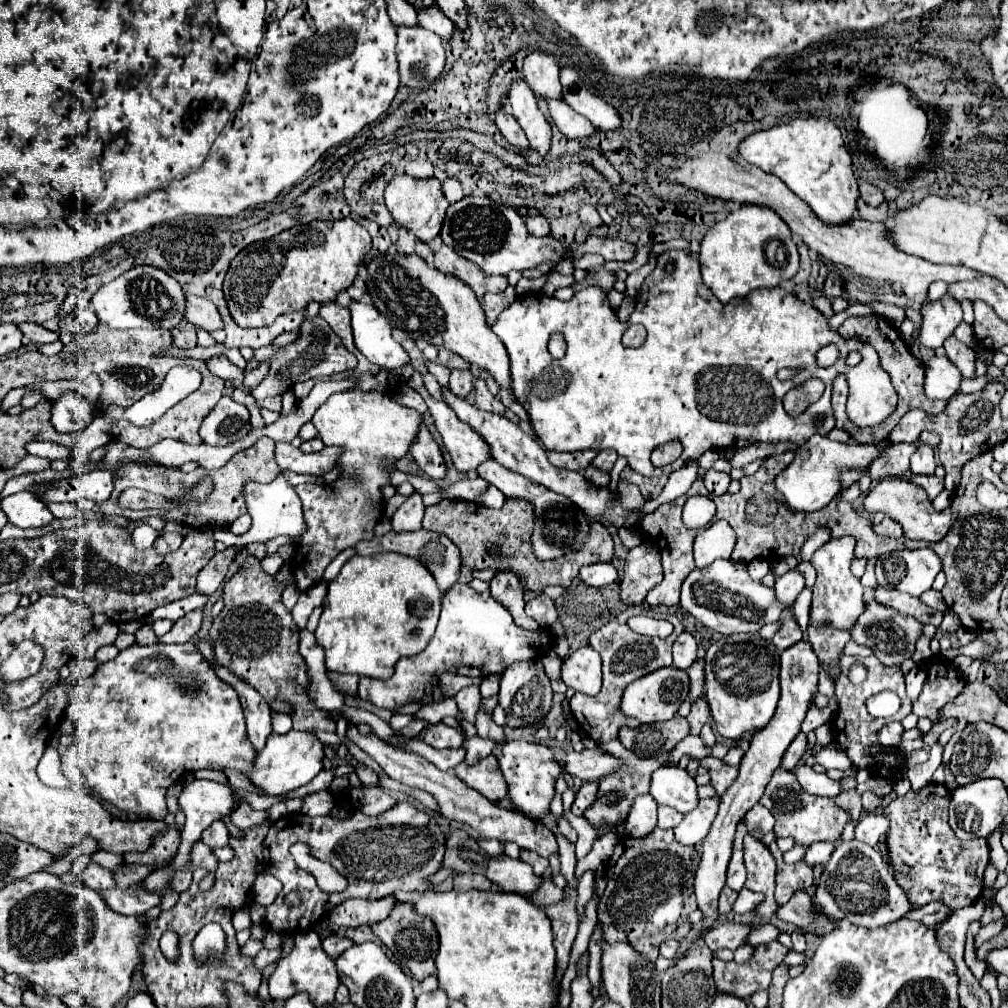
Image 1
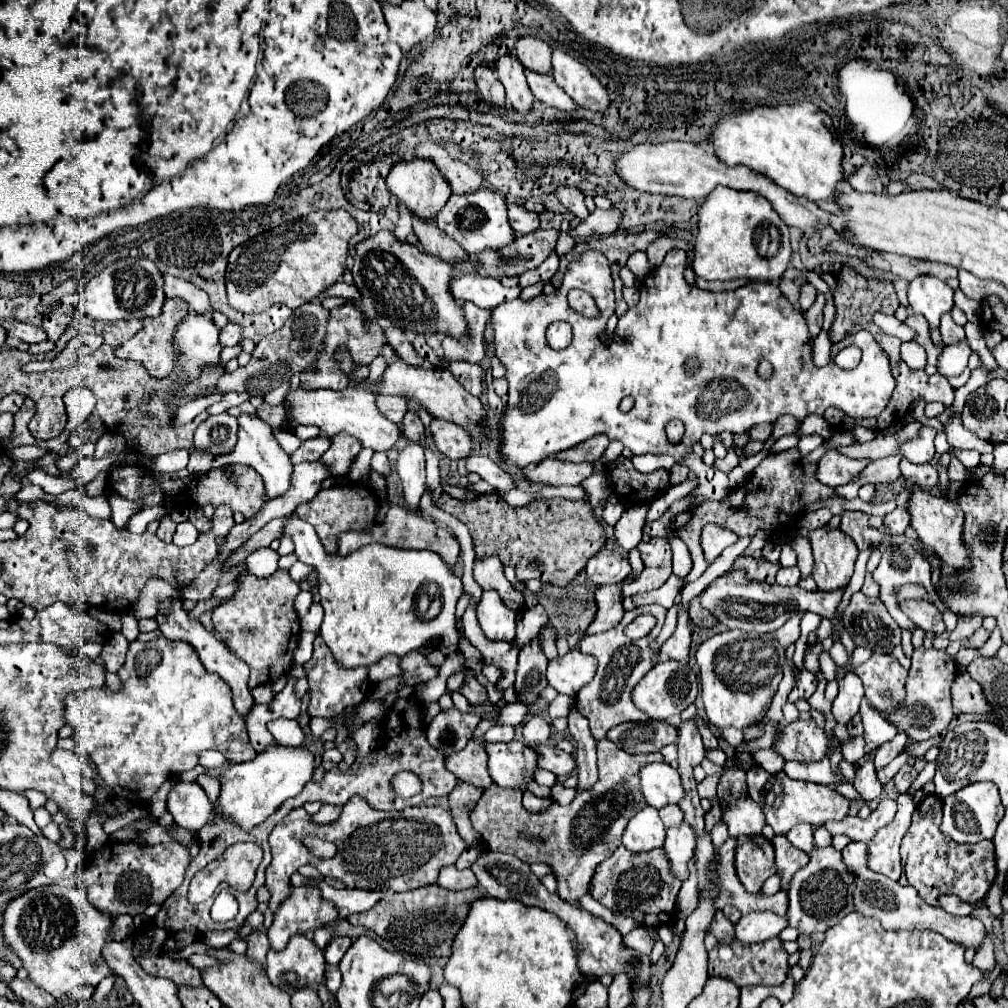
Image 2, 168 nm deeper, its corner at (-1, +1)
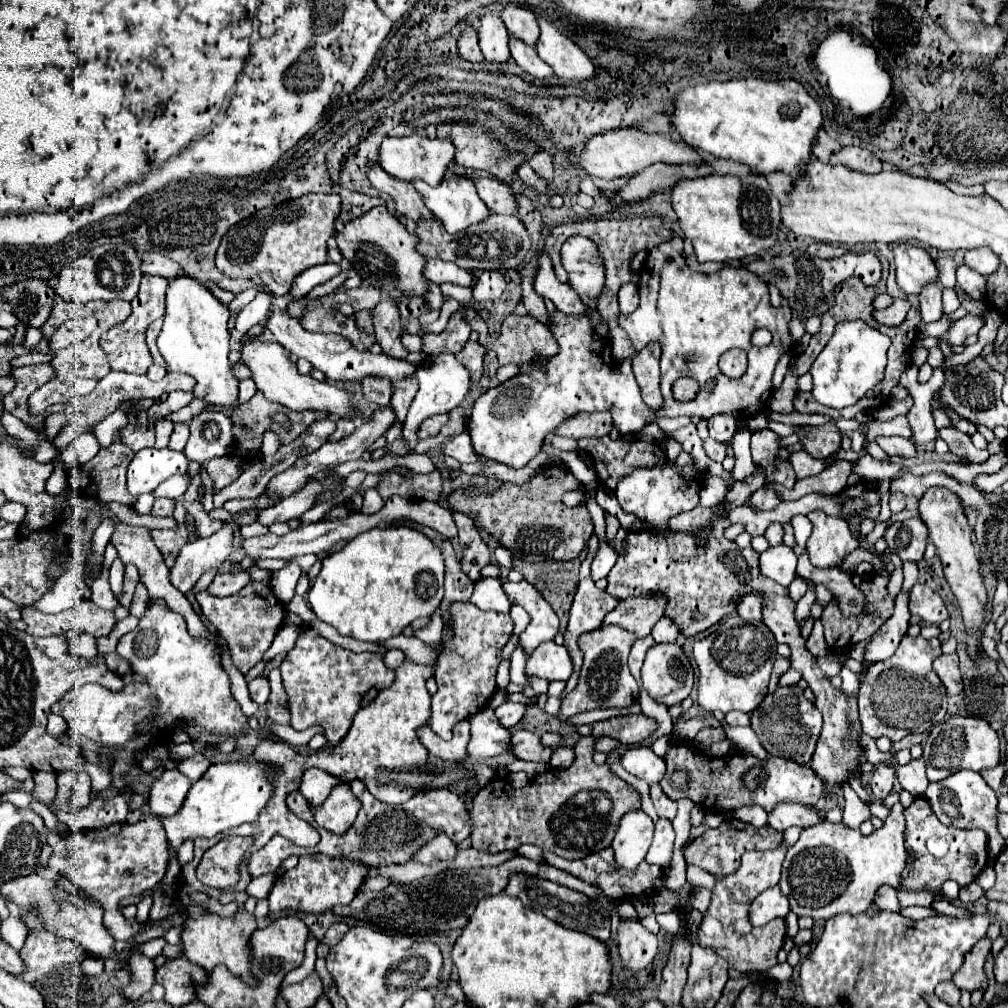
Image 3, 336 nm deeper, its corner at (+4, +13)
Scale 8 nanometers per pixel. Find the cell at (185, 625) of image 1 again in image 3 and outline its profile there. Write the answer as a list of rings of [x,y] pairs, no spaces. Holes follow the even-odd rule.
[[[241,571],[241,573],[237,573],[237,575],[233,575],[233,573],[223,573],[223,575],[217,575],[217,577],[213,579],[213,583],[209,585],[207,591],[213,593],[213,595],[219,595],[219,597],[223,597],[223,595],[233,595],[233,593],[241,591],[249,581],[251,581],[251,575],[249,575],[247,571]]]

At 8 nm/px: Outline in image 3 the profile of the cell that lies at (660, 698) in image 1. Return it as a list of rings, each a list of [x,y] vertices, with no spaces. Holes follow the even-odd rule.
[[[677,643],[653,645],[641,669],[643,687],[663,705],[681,703],[693,687],[693,667]]]

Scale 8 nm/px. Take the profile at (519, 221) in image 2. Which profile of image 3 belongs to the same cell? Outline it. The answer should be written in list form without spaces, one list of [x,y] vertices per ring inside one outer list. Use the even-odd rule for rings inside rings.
[[[471,175],[471,181],[475,183],[477,195],[483,199],[483,203],[489,207],[491,213],[501,213],[501,215],[517,213],[515,197],[505,183],[487,175]]]

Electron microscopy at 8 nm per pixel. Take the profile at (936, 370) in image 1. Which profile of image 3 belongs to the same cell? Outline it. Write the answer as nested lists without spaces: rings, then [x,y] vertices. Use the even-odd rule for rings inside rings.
[[[967,313],[963,319],[955,321],[947,333],[947,343],[951,345],[963,345],[963,341],[969,337],[969,335],[977,335],[979,329],[985,325],[985,319],[983,315],[971,315]]]

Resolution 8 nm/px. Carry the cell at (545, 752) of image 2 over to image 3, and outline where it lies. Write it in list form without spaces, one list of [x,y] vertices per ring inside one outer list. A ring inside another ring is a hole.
[[[517,729],[511,733],[511,753],[515,753],[517,759],[523,761],[543,761],[549,763],[551,757],[551,749],[543,747],[539,741],[539,735],[525,731],[525,729]]]

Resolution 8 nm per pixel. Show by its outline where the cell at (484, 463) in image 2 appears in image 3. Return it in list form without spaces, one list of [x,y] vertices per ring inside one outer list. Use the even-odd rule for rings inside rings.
[[[467,431],[451,437],[451,439],[447,441],[447,445],[443,447],[443,453],[445,453],[447,457],[457,459],[459,463],[475,463],[475,461],[477,461],[477,455],[473,453],[473,447],[471,447],[469,433],[467,433]]]

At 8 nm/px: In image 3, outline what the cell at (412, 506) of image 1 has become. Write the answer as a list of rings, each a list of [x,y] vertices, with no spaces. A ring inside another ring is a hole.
[[[435,353],[429,355],[419,367],[417,367],[417,379],[419,379],[419,391],[409,407],[407,419],[405,419],[405,427],[401,437],[405,441],[409,441],[409,445],[417,443],[417,429],[421,425],[423,419],[427,419],[429,415],[437,415],[437,413],[449,413],[451,409],[459,407],[461,401],[465,399],[465,395],[469,393],[469,371],[465,369],[465,365],[461,365],[453,353]]]

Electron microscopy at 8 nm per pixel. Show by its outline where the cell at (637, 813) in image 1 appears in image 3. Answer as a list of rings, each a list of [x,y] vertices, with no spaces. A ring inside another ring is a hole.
[[[639,809],[633,813],[625,813],[611,843],[615,853],[615,863],[623,869],[637,869],[637,865],[645,859],[645,853],[653,839],[653,821]]]

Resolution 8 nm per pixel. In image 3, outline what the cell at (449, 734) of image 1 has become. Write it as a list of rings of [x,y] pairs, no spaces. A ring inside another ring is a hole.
[[[471,601],[449,603],[449,623],[453,637],[439,651],[435,667],[435,681],[439,689],[433,695],[429,717],[431,729],[441,739],[449,739],[453,735],[451,729],[457,721],[469,719],[489,705],[489,699],[497,691],[495,673],[501,663],[501,649],[513,633],[513,621],[507,613],[481,611]]]

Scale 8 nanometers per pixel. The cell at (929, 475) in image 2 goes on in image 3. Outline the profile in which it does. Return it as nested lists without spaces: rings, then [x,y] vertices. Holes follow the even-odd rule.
[[[877,437],[875,441],[887,455],[899,455],[903,459],[915,457],[915,445],[913,445],[911,439],[905,439],[905,437]]]

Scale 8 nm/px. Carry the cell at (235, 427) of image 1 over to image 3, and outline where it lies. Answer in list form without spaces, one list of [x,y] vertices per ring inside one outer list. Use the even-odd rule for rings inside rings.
[[[199,413],[189,423],[191,435],[185,447],[185,457],[189,461],[205,463],[213,457],[229,455],[233,449],[231,421],[223,413]]]

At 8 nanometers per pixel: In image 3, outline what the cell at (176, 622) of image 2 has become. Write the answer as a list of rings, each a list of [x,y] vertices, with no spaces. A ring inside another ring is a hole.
[[[117,523],[115,529],[113,529],[113,535],[111,535],[109,543],[117,549],[117,553],[119,553],[119,557],[121,557],[123,563],[133,563],[133,565],[137,565],[139,577],[141,577],[141,581],[145,583],[145,587],[147,587],[147,591],[149,591],[149,597],[161,597],[161,599],[165,599],[165,601],[169,603],[169,609],[173,609],[175,613],[183,615],[183,619],[187,621],[187,629],[189,629],[189,633],[191,633],[193,637],[211,637],[213,641],[217,641],[217,635],[207,631],[207,627],[201,623],[201,619],[199,619],[197,613],[193,611],[193,607],[191,607],[191,603],[187,601],[187,597],[185,597],[181,591],[173,589],[173,585],[171,585],[171,581],[169,581],[169,567],[165,565],[165,561],[163,561],[159,549],[155,547],[149,529],[145,529],[145,527],[131,527],[131,525],[127,525],[127,523]]]

